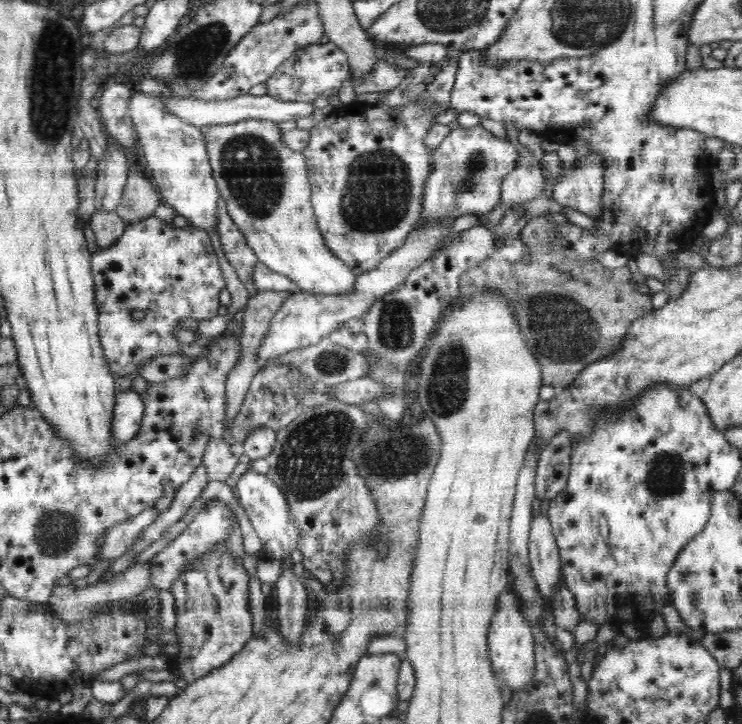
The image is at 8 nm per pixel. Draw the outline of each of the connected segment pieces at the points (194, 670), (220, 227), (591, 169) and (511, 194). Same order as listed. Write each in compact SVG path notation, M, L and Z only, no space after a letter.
M223 543L184 566L182 575L170 588L176 609L174 631L179 636L177 644L181 653L170 657L168 669L179 674L184 684L226 664L253 638L248 583L243 565L234 561L230 549Z
M221 198L218 200L216 217L218 217L216 230L221 238L223 251L229 263L235 268L240 280L245 284L249 295L255 296L260 290L252 281L252 270L259 260L253 249L246 244L245 236L228 214L225 202Z
M588 153L553 184L549 199L564 207L578 209L594 219L603 209L603 184L603 158Z
M536 156L516 160L516 168L501 182L501 202L518 204L543 195L546 181L542 177L541 159Z

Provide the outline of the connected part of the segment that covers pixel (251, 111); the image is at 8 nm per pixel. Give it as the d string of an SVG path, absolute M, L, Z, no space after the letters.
M250 92L232 99L224 101L200 101L196 98L182 98L171 96L171 98L163 98L165 109L170 113L176 114L182 121L197 126L198 128L206 125L225 125L234 124L246 119L266 119L277 123L288 122L288 120L300 120L304 116L310 116L314 112L313 102L283 102L269 96L252 96Z

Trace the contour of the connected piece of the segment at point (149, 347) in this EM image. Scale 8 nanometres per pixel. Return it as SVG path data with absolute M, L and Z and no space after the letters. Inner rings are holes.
M150 215L138 222L125 225L124 232L108 248L98 247L91 258L95 304L99 315L99 338L104 355L113 374L130 381L140 378L139 369L155 356L178 354L183 344L174 338L174 330L182 318L204 321L218 316L220 292L226 281L220 269L210 234L187 226L176 227ZM142 311L143 319L134 320L132 313Z

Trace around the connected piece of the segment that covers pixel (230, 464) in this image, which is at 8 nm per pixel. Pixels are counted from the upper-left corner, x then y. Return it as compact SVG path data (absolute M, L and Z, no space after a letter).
M210 436L202 464L207 468L208 480L225 481L238 463L238 457L230 451L229 444L220 437Z

